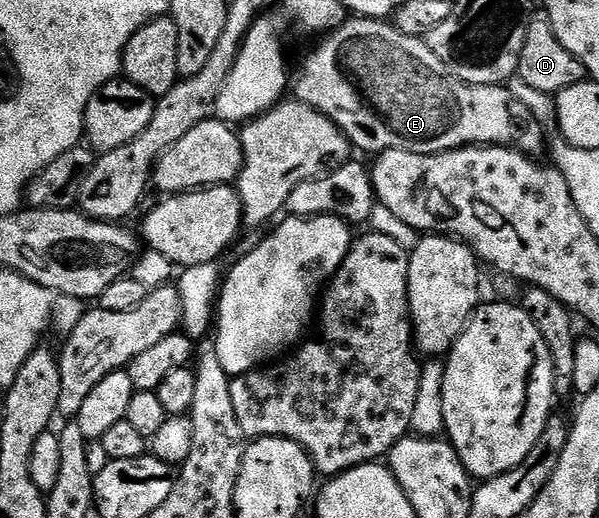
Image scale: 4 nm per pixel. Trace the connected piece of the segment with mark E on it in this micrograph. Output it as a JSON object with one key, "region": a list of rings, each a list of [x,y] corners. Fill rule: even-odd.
{"region":[[[349,17],[337,24],[324,36],[325,43],[321,43],[305,60],[301,63],[301,68],[296,68],[291,79],[291,95],[298,103],[305,103],[308,107],[313,107],[319,113],[323,113],[332,123],[349,138],[350,144],[361,151],[373,151],[380,153],[390,151],[390,149],[403,149],[407,153],[423,153],[424,155],[442,155],[445,151],[454,151],[456,147],[475,147],[478,145],[492,145],[494,147],[511,147],[518,151],[525,152],[530,157],[544,156],[547,151],[547,139],[543,134],[543,128],[539,121],[533,119],[531,109],[523,105],[509,92],[508,86],[492,83],[491,85],[471,85],[457,79],[446,71],[443,61],[431,53],[428,42],[424,38],[416,35],[403,33],[398,27],[394,27],[392,22],[380,19],[367,19],[364,17]]]}

